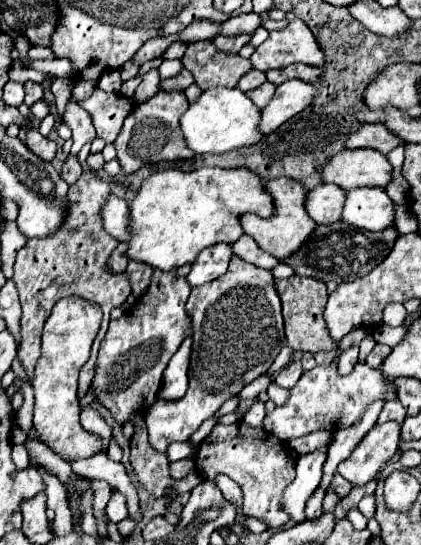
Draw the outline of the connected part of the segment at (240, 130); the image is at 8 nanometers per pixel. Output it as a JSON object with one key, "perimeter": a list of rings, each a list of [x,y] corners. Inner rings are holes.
{"perimeter":[[[212,86],[204,90],[196,102],[180,116],[180,128],[188,148],[194,154],[224,154],[248,144],[256,144],[262,134],[258,132],[260,110],[248,100],[238,88],[218,88]]]}

